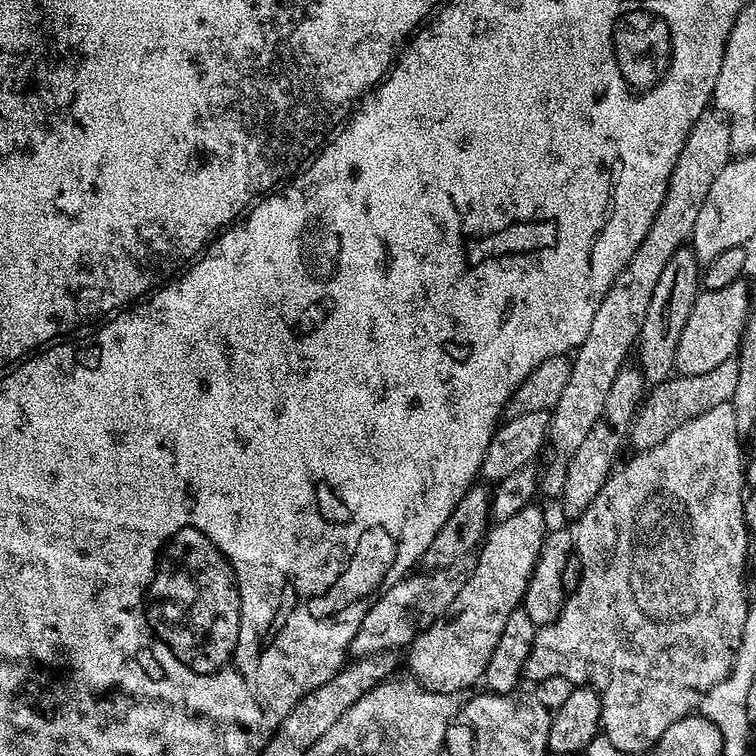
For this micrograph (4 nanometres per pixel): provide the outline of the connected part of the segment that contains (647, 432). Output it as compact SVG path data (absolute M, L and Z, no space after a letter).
M727 360L714 366L714 370L706 370L706 374L693 376L677 375L653 387L643 397L636 415L632 419L630 444L636 452L645 452L658 442L662 442L674 430L681 428L686 422L698 418L698 414L706 414L706 410L714 410L714 406L722 406L731 401L734 385L738 382L738 362Z

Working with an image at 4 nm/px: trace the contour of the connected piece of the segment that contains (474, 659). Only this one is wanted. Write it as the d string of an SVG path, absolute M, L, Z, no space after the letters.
M535 503L527 504L514 514L514 518L506 518L489 527L472 572L462 590L458 590L458 598L454 598L442 618L424 629L407 649L411 679L423 688L460 694L463 688L483 681L484 667L490 662L490 654L494 654L494 646L498 646L506 618L524 603L530 574L534 574L542 542L550 531L543 510L536 507Z

